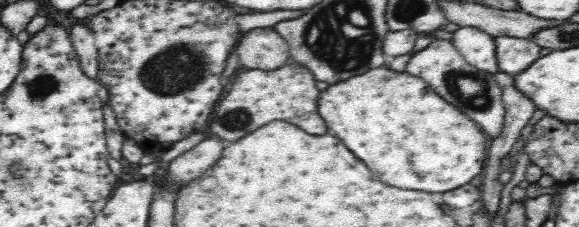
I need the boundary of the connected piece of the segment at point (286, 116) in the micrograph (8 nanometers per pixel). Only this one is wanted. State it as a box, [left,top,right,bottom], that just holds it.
[209,64,327,142]

